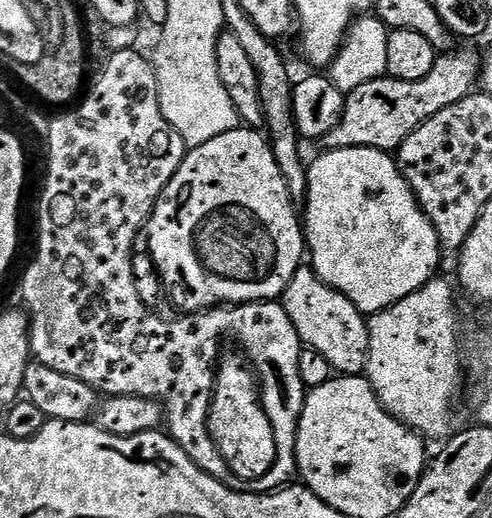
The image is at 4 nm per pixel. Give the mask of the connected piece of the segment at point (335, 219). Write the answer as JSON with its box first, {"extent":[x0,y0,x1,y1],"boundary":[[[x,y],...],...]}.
{"extent":[302,148,442,314],"boundary":[[[357,148],[345,151],[343,154],[336,150],[328,150],[323,154],[325,155],[324,160],[328,164],[316,164],[308,168],[308,195],[306,197],[308,209],[305,212],[303,209],[302,212],[302,227],[306,237],[306,252],[310,260],[312,256],[310,267],[316,273],[319,280],[326,282],[332,288],[337,288],[343,296],[350,298],[350,302],[354,302],[354,306],[359,312],[365,314],[383,312],[385,308],[391,308],[392,305],[399,302],[402,298],[414,294],[422,286],[429,284],[439,273],[436,271],[440,268],[440,256],[442,257],[440,239],[430,218],[420,208],[420,203],[416,200],[416,194],[408,184],[408,179],[400,173],[399,163],[389,153],[380,152],[376,148]]]}

